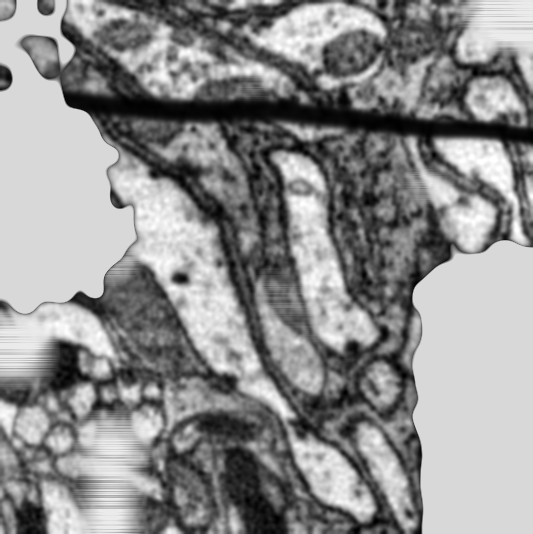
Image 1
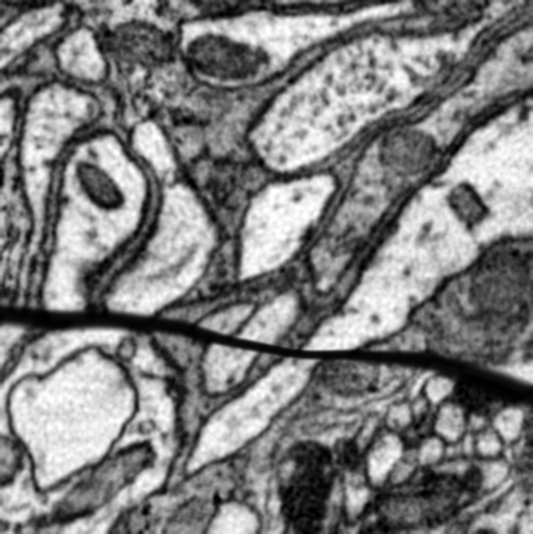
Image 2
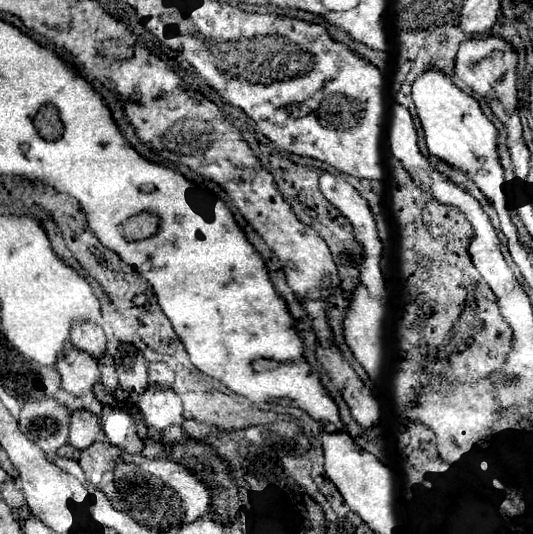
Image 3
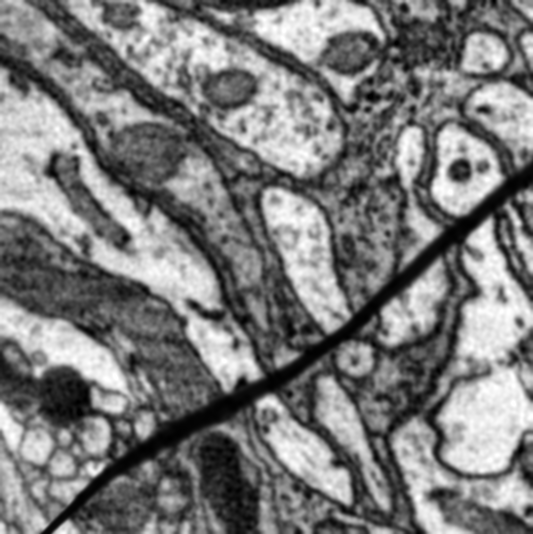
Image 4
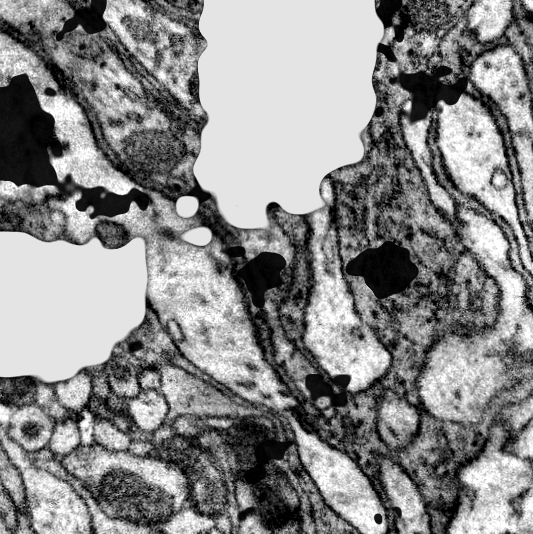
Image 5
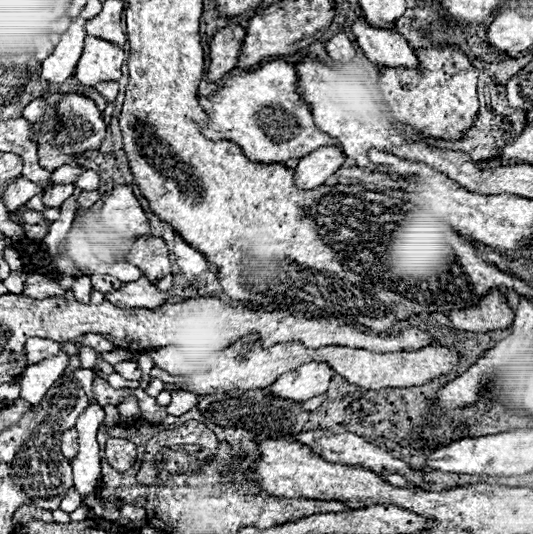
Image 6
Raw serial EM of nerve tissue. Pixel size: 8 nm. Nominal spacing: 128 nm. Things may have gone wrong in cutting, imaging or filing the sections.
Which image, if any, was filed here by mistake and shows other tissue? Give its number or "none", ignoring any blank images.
6

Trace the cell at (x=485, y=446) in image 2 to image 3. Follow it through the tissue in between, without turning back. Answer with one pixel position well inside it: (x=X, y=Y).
(x=86, y=427)

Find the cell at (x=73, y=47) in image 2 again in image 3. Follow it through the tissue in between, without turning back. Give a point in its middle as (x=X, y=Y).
(x=480, y=10)

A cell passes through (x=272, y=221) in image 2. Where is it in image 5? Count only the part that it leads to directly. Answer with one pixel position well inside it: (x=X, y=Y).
(x=347, y=350)

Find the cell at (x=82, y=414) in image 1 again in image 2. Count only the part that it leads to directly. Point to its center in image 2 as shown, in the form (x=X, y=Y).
(x=449, y=420)

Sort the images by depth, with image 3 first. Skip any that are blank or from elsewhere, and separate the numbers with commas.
3, 5, 1, 4, 2

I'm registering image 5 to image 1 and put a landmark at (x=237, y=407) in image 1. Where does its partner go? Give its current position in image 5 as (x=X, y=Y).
(x=239, y=406)

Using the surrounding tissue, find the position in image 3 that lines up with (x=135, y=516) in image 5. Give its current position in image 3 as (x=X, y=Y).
(x=142, y=525)

